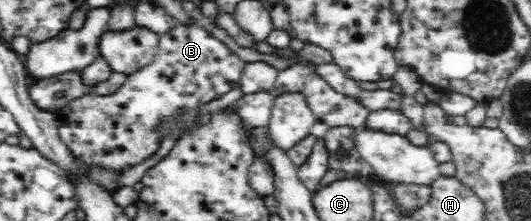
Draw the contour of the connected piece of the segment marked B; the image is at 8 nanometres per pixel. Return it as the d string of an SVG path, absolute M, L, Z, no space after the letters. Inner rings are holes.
M177 25L159 37L159 49L153 62L142 67L138 73L127 76L125 82L114 93L95 94L92 91L70 98L56 112L60 139L72 155L82 156L86 162L114 168L132 167L158 149L160 139L151 129L162 114L169 114L184 104L198 106L221 97L238 85L244 64L244 60L203 28L196 25Z

